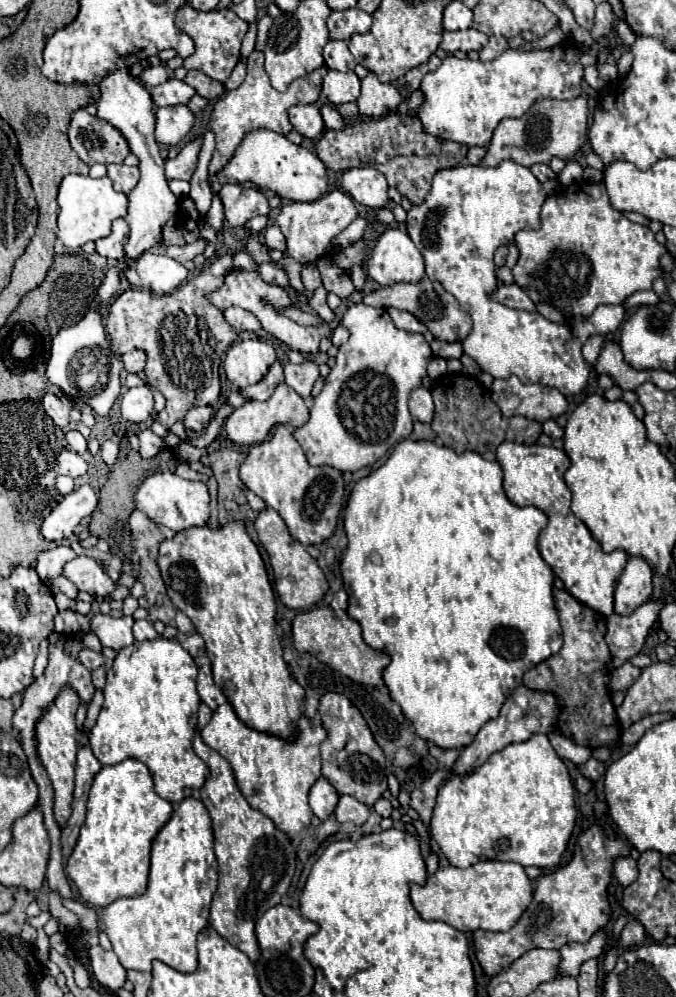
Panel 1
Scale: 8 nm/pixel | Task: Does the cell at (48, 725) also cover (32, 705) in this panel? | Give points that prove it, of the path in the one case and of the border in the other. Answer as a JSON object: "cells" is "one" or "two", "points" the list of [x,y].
{"cells":"two","points":[[54,805],[54,788],[37,754],[36,727],[39,720],[43,718],[45,710],[51,706],[64,687],[71,687],[78,694],[80,705]]}

